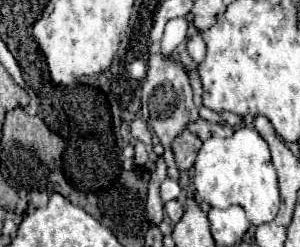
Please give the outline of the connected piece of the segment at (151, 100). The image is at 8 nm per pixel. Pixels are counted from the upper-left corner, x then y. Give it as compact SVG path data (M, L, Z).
M152 53L148 59L148 71L142 83L142 117L148 123L150 131L158 138L160 144L164 147L164 161L168 165L168 177L178 181L180 179L180 171L174 163L174 155L172 155L172 142L178 136L182 129L186 129L188 123L194 123L200 119L198 109L192 101L192 87L190 87L190 79L180 63L178 57L174 55L162 55Z

